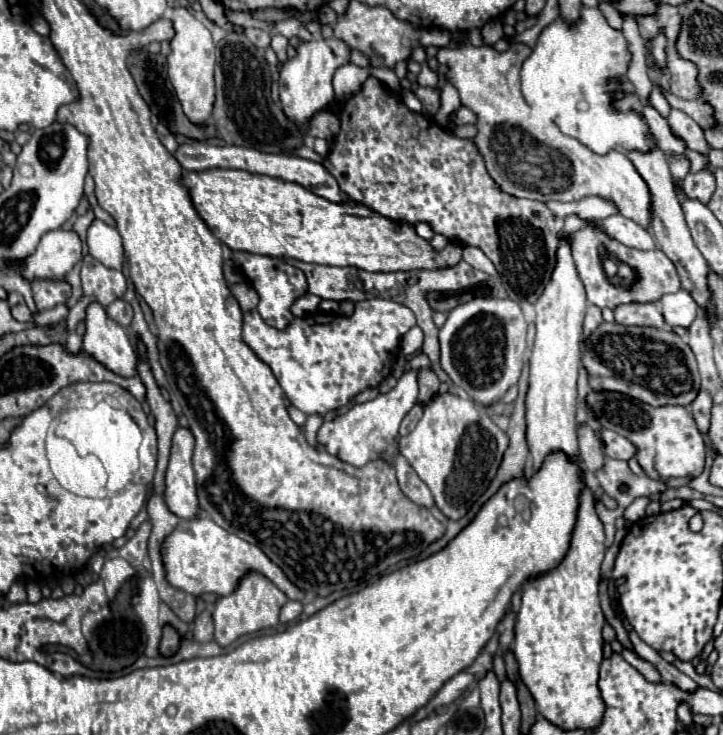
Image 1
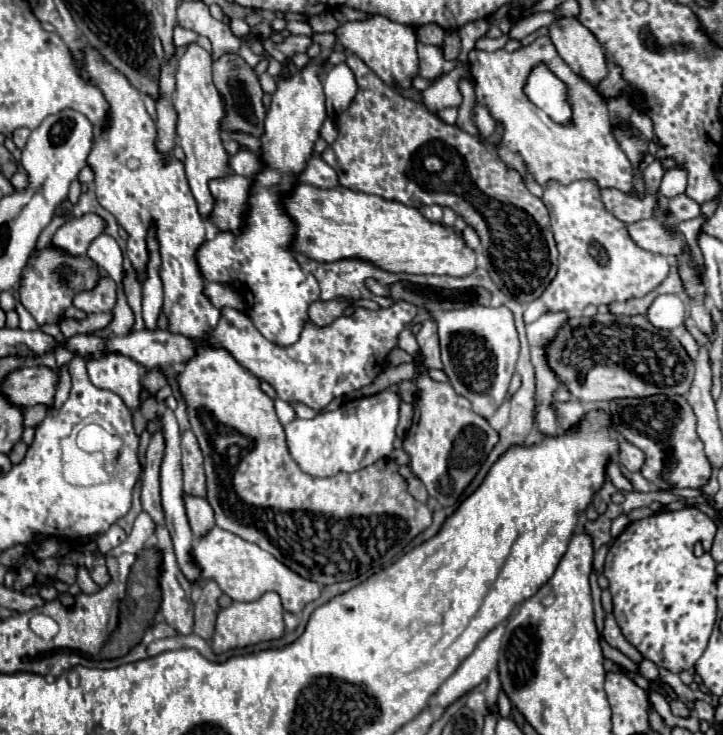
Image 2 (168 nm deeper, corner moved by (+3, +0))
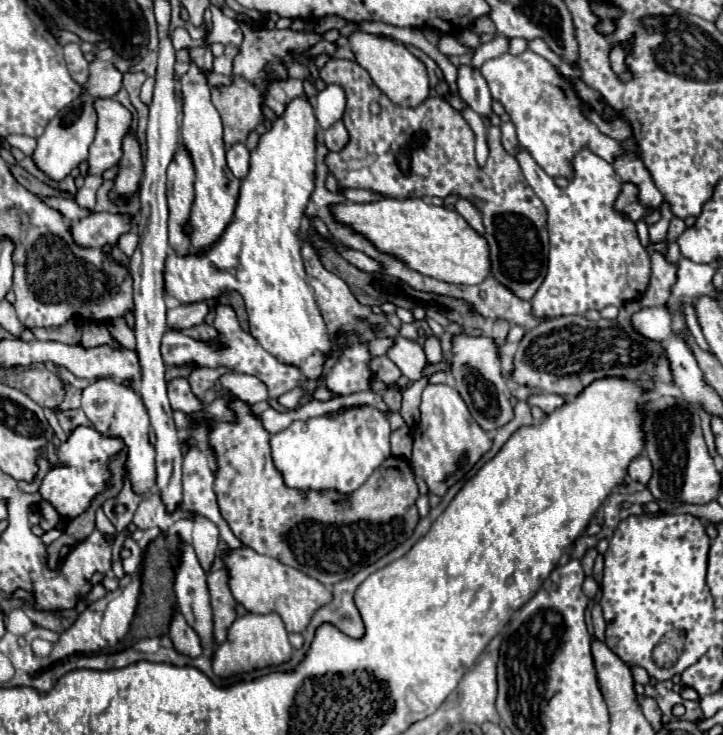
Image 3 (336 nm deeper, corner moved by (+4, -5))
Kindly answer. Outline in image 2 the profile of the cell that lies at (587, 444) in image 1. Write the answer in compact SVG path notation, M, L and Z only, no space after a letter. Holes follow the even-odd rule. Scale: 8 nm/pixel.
M569 400L569 402L557 402L557 418L559 418L559 426L569 432L573 428L577 428L577 424L583 420L585 412L581 408L581 404L577 400Z

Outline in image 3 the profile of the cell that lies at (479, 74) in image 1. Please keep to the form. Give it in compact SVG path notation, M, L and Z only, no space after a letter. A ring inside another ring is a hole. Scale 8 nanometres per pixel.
M524 51L522 55L504 53L496 59L484 61L480 73L486 79L492 97L504 105L506 113L516 125L518 143L532 153L536 163L550 177L562 175L570 179L570 161L582 147L588 147L608 163L620 155L620 143L608 135L602 135L598 127L586 119L586 105L578 99L572 85L544 57L532 51Z

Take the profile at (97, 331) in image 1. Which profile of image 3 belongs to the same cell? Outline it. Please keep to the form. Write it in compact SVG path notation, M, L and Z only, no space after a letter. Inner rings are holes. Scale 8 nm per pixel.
M100 379L94 385L86 387L82 393L82 411L86 417L94 423L100 433L108 433L108 437L120 437L126 445L126 479L132 485L132 491L138 495L148 495L152 487L156 485L156 465L154 465L154 445L148 441L150 433L150 419L146 413L146 407L140 399L140 395L128 387L122 387L120 383L112 379Z

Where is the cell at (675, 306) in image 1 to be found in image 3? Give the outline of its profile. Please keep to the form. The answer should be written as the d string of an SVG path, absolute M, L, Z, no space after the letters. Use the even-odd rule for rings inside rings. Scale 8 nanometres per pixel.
M646 307L632 315L632 327L642 337L664 341L672 335L672 317L666 307Z

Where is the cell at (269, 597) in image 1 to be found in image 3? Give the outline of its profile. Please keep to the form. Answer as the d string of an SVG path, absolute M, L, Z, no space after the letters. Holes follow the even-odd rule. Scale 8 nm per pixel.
M250 613L250 615L238 617L232 623L226 641L216 649L216 653L212 657L212 667L218 677L228 679L236 673L250 673L254 669L282 665L282 663L290 661L290 657L292 657L292 645L288 641L288 633L284 629L280 615L276 615L276 613L268 613L268 615Z

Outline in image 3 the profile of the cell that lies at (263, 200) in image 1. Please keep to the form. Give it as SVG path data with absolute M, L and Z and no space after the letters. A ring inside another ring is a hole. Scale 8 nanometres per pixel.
M382 199L374 203L340 203L332 207L338 221L368 237L380 251L396 255L410 269L458 285L476 285L490 273L488 241L474 231L466 219L452 209L436 207L424 199Z

